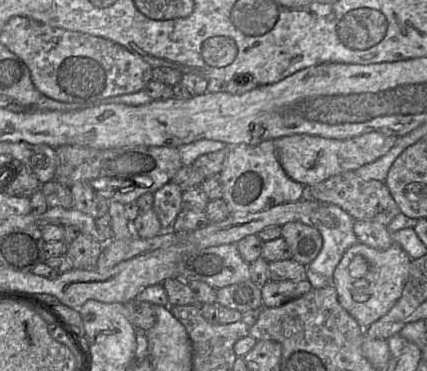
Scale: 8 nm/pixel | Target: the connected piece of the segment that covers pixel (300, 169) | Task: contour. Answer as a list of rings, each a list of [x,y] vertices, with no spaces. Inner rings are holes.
[[[369,132],[349,139],[330,139],[309,134],[295,134],[275,140],[277,154],[287,175],[306,187],[332,176],[355,171],[384,156],[397,142],[398,136]]]

